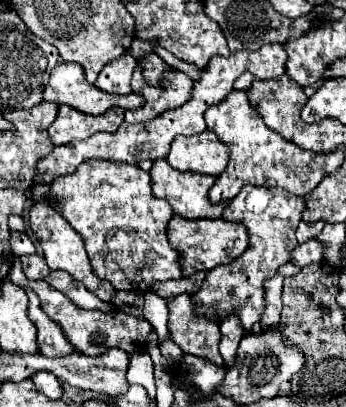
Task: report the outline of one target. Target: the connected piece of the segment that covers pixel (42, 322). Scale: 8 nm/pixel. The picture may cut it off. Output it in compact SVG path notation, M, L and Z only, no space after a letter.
M25 288L25 294L29 296L27 316L37 328L37 348L39 348L39 352L45 354L45 356L51 356L51 358L71 354L75 348L67 342L61 328L53 320L49 320L49 316L41 310L39 296L29 288Z

